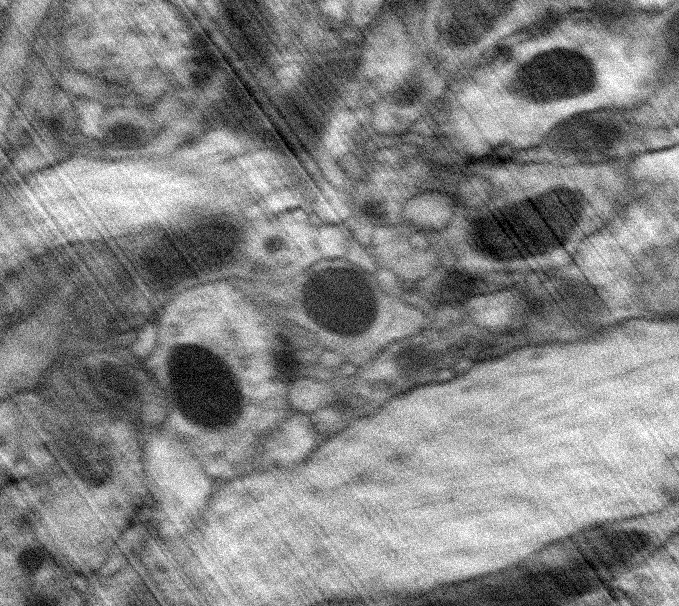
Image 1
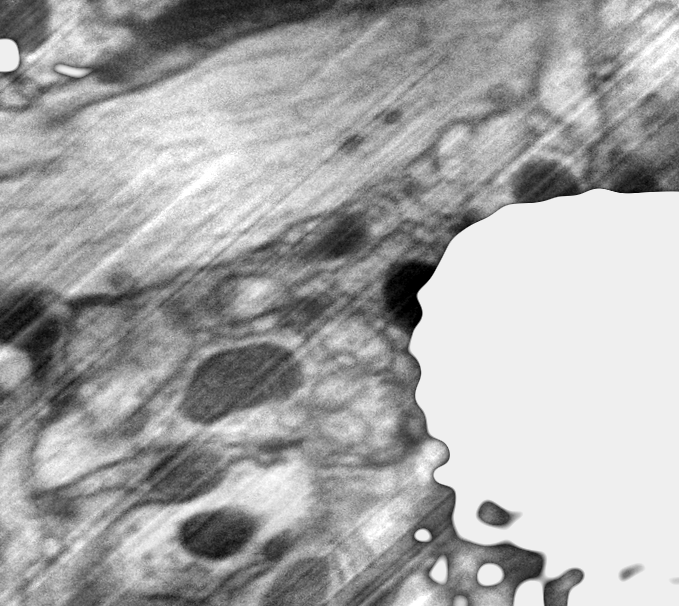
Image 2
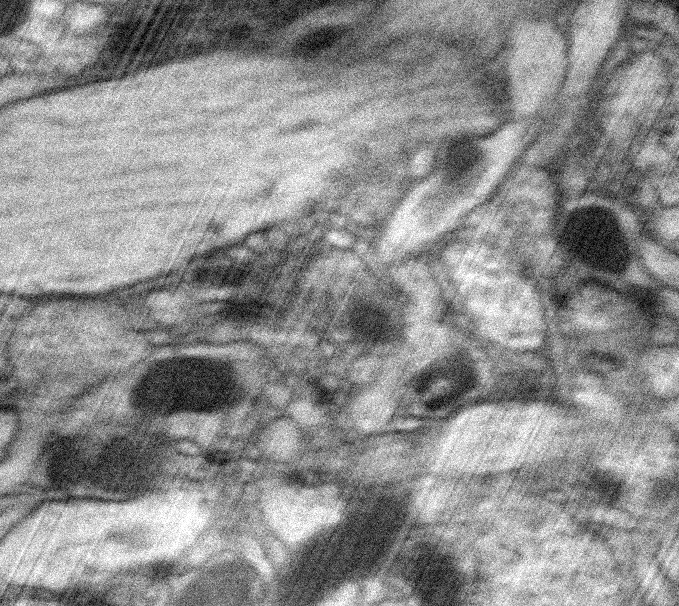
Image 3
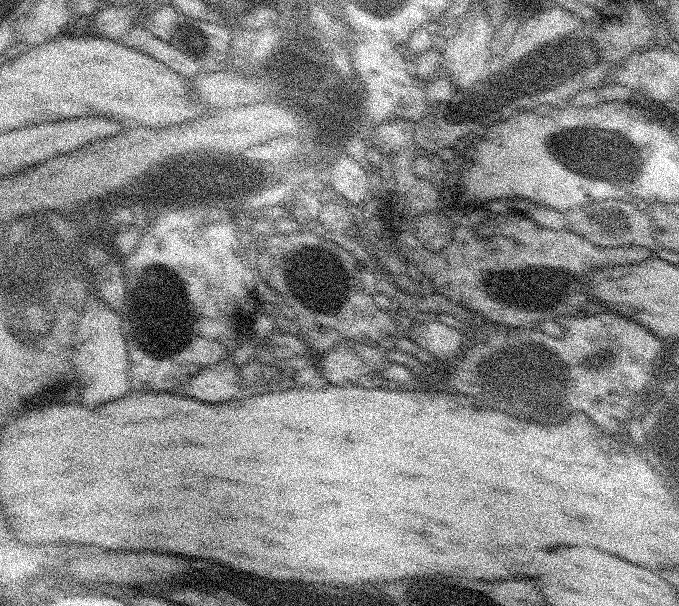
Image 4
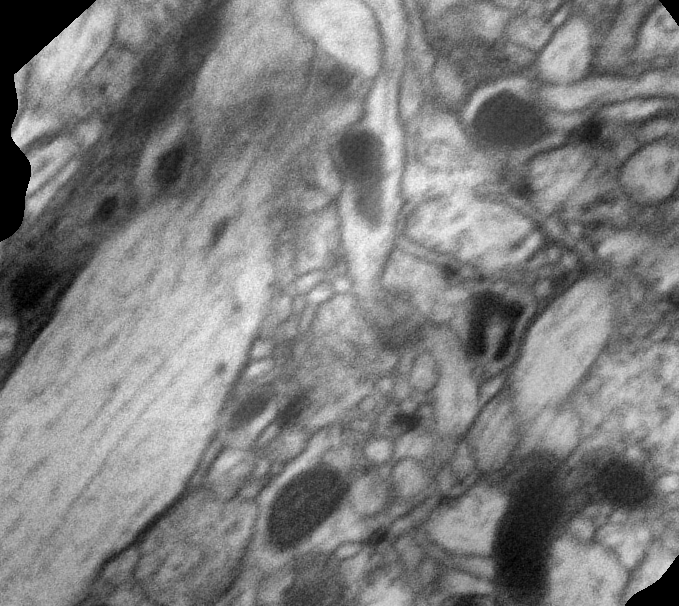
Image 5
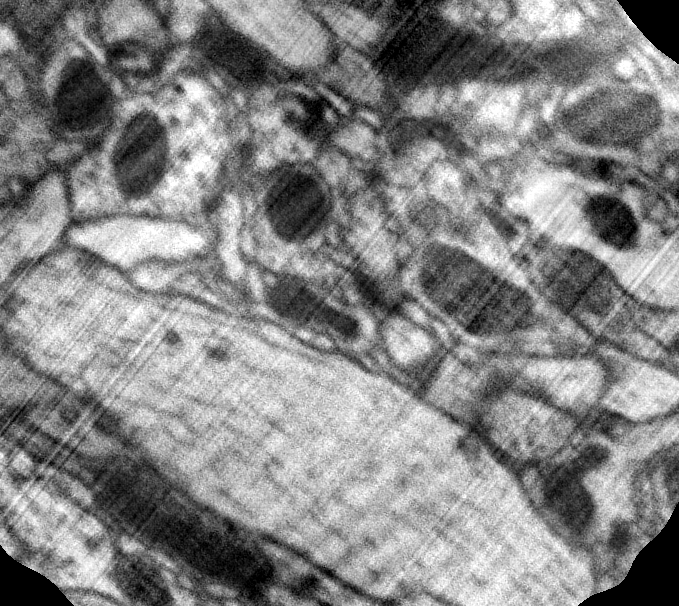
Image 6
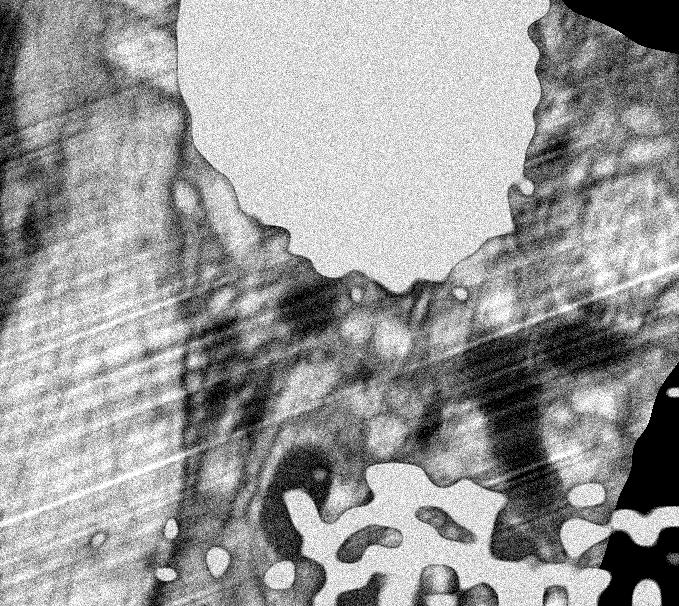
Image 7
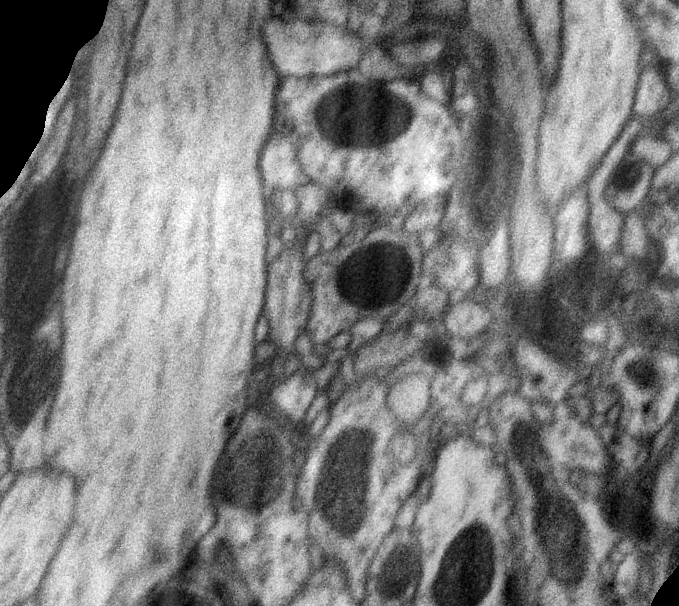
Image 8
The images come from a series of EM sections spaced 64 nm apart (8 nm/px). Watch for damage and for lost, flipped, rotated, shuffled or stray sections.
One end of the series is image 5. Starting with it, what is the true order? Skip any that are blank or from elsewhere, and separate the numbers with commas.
5, 3, 7, 6, 2, 1, 8, 4

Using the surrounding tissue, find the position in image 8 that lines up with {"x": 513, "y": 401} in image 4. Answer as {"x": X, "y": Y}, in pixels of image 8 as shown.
{"x": 229, "y": 456}

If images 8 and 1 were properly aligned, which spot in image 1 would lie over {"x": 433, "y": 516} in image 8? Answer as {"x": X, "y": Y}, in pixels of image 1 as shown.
{"x": 520, "y": 132}

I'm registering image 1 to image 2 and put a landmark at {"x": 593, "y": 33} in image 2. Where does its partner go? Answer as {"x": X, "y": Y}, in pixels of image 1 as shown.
{"x": 150, "y": 551}

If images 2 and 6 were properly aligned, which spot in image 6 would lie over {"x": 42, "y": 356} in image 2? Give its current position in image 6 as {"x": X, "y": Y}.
{"x": 576, "y": 466}

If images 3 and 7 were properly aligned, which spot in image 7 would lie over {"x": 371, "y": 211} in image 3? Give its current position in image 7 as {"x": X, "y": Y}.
{"x": 209, "y": 261}

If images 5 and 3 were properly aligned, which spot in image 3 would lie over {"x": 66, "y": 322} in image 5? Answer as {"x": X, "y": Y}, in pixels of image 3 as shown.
{"x": 132, "y": 90}

